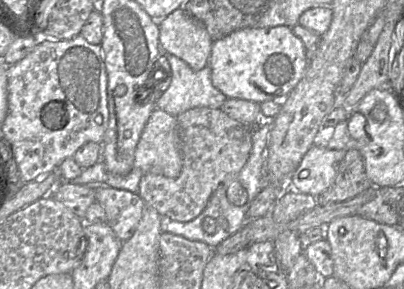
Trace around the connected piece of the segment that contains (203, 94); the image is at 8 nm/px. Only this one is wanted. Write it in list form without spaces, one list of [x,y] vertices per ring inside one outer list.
[[[162,49],[161,55],[168,60],[171,68],[171,83],[156,102],[156,107],[159,110],[163,110],[176,117],[192,108],[220,108],[223,105],[227,97],[213,86],[211,81],[211,68],[209,65],[199,71],[195,71],[186,62],[168,52],[162,51]]]

